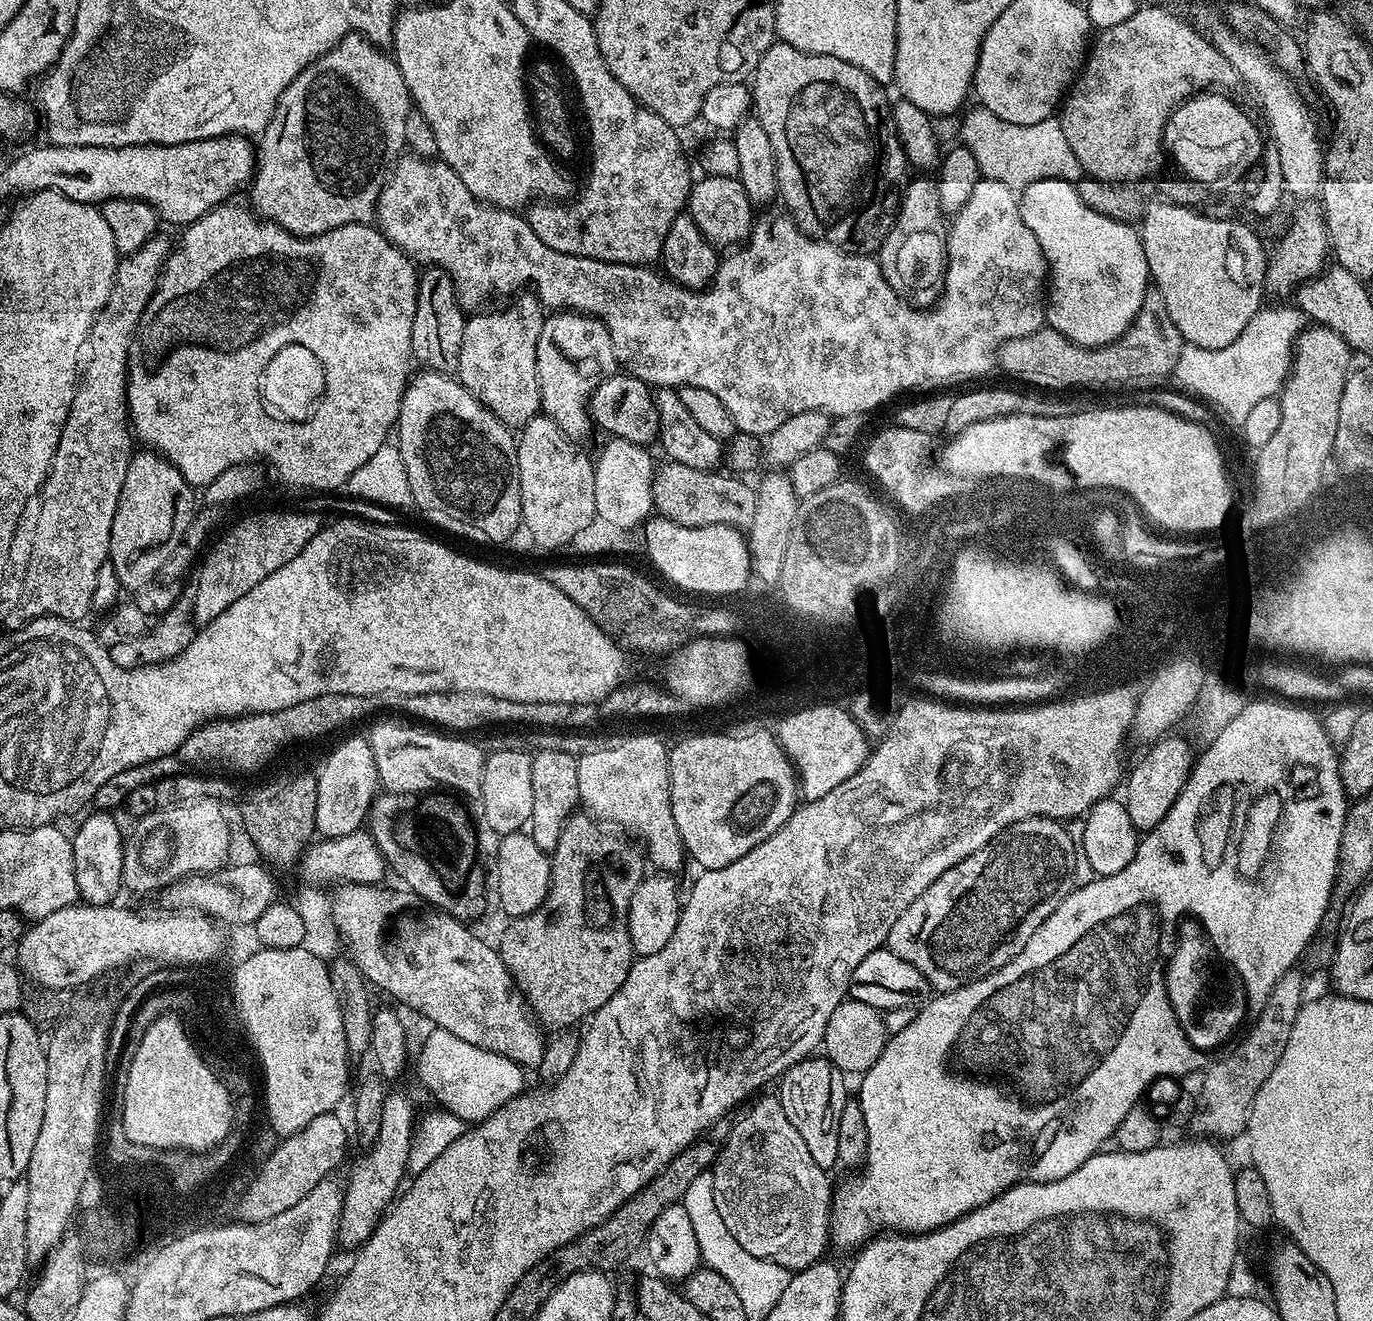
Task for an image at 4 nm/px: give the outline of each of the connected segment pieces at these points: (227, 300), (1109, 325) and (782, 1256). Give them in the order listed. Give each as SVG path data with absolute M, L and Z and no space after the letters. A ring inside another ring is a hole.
M225 202L217 208L211 208L205 216L181 231L184 233L180 236L180 245L177 248L175 245L169 251L156 293L138 318L138 326L128 347L128 418L135 439L139 443L141 440L145 449L165 456L179 470L182 478L186 478L186 482L193 486L210 485L214 478L218 478L218 474L222 474L222 470L230 470L239 464L252 464L260 462L256 460L262 460L267 467L271 467L274 465L274 440L284 440L286 434L290 434L290 438L298 438L298 434L304 438L306 434L306 440L330 440L330 458L350 458L350 470L358 470L358 466L362 466L383 444L389 443L391 436L388 435L391 432L393 435L400 419L401 399L412 374L410 366L414 362L412 327L420 285L417 265L395 244L390 243L379 227L372 224L343 224L321 236L305 238L284 231L280 225L253 214L247 207L239 208L232 203ZM293 346L312 352L325 371L323 396L317 401L312 415L299 422L273 415L260 392L260 380L267 363L283 348Z
M1046 178L1030 182L1018 196L1022 222L1038 238L1042 254L1048 263L1050 291L1046 300L1046 324L1060 332L1079 348L1104 348L1112 344L1134 322L1144 295L1150 287L1146 250L1139 231L1131 224L1123 224L1114 218L1106 218L1098 210L1090 210L1070 180Z
M772 1094L772 1096L762 1097L761 1100L755 1100L753 1099L747 1105L747 1108L749 1107L748 1113L737 1124L733 1123L729 1127L728 1139L724 1141L722 1147L716 1153L716 1163L710 1169L712 1181L714 1182L714 1206L718 1206L718 1215L722 1218L722 1222L726 1222L726 1230L730 1230L730 1234L734 1234L734 1239L737 1240L738 1246L742 1246L742 1250L754 1254L754 1258L769 1260L789 1270L808 1268L825 1255L823 1246L815 1244L812 1240L818 1239L819 1236L827 1237L829 1235L828 1217L832 1214L834 1184L828 1181L829 1173L820 1168L818 1162L814 1162L814 1158L810 1158L810 1154L806 1150L806 1145L802 1143L802 1137L799 1136L798 1130L794 1130L794 1126L790 1126L790 1118L786 1118L786 1110L782 1110L779 1095Z

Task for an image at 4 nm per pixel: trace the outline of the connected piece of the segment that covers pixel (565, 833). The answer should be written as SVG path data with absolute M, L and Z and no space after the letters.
M574 814L568 819L566 826L562 826L558 846L550 853L552 881L548 897L538 910L515 917L500 936L498 951L513 984L532 1009L532 1015L548 1030L564 1030L576 1026L572 1024L579 1020L587 1021L592 1013L614 998L632 969L634 953L628 929L628 907L634 890L646 878L646 856L630 841L612 832L615 831L611 827L587 814Z

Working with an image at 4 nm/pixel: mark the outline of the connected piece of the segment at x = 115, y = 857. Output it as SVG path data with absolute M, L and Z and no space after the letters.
M93 811L93 816L88 816L76 828L76 833L71 833L72 853L74 854L74 878L78 882L80 891L79 899L86 904L110 904L122 892L122 877L124 874L124 842L125 833L120 833L120 824L115 820L111 811Z

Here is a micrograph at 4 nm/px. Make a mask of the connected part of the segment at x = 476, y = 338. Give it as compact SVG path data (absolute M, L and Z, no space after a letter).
M520 294L515 300L516 305L513 308L500 308L497 312L480 310L465 319L458 369L458 379L466 386L466 390L470 390L470 394L474 394L474 398L478 398L482 406L489 408L503 424L507 424L513 430L530 422L530 418L534 418L541 411L540 379L536 367L538 366L538 334L542 334L546 315L544 305L535 294Z

